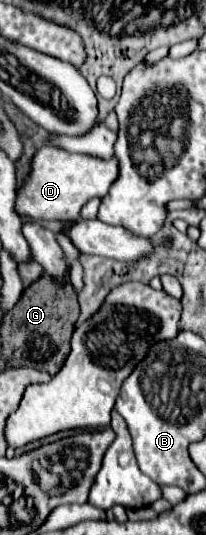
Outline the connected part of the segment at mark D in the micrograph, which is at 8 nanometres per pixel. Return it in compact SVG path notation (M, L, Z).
M43 146L37 150L33 164L31 164L31 174L25 180L25 186L17 192L17 206L19 214L23 218L31 220L77 220L81 208L91 200L91 198L101 198L107 194L109 186L117 180L119 176L119 162L117 158L97 158L97 156L87 156L87 154L73 154L63 148L51 148Z

